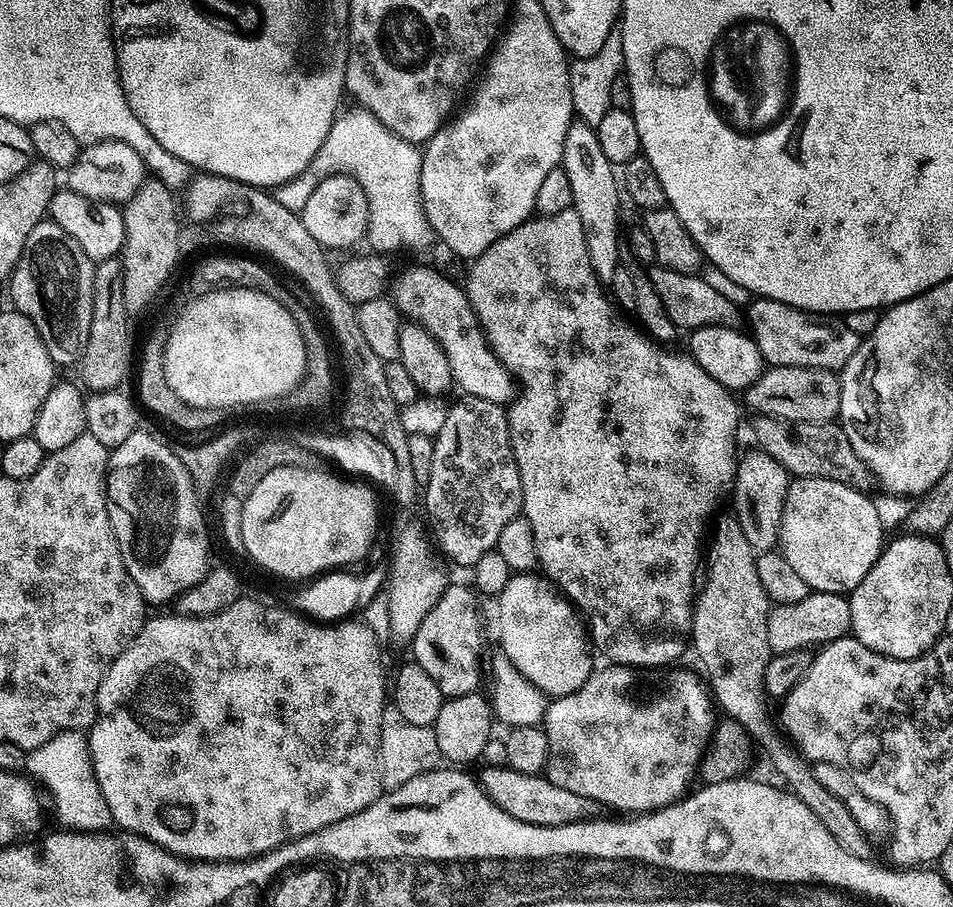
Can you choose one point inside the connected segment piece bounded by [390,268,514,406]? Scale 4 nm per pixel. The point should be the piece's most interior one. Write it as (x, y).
(423, 296)

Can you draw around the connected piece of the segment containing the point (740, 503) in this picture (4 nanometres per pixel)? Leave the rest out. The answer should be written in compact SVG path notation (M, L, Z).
M751 450L736 461L736 476L732 480L730 501L736 509L734 515L746 534L746 542L752 551L759 554L773 551L780 538L782 506L790 483L790 474L770 454Z

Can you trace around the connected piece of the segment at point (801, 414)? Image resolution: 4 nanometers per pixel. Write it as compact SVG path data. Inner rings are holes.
M769 367L761 372L743 396L743 403L748 403L753 413L773 416L775 420L827 424L840 415L840 378L830 368Z

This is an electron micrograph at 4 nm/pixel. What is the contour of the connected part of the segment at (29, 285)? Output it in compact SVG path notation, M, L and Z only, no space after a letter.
M45 218L30 230L10 277L12 300L16 303L13 304L15 311L34 322L34 330L38 330L42 338L46 354L50 354L52 363L57 366L75 365L84 352L90 330L95 273L94 262L82 254L82 246L78 246L62 226Z

